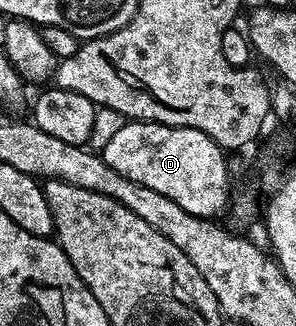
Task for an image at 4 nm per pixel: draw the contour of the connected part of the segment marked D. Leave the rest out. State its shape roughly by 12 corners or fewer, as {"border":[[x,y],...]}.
{"border":[[126,122],[112,170],[188,214],[226,208],[223,149],[200,130]]}

